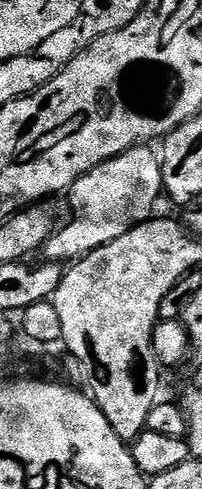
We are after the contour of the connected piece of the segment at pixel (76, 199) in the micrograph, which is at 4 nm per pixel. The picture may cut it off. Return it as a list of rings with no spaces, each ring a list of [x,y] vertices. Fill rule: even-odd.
[[[148,145],[132,147],[126,153],[92,168],[72,186],[66,195],[68,211],[72,216],[65,223],[63,220],[52,232],[52,236],[44,242],[42,255],[44,255],[45,260],[63,264],[64,259],[68,259],[67,261],[82,259],[94,249],[122,237],[131,227],[137,227],[153,214],[152,206],[159,201],[160,195],[162,199],[162,192],[164,191],[164,168],[161,156],[157,152],[155,155],[151,151],[152,149]]]

